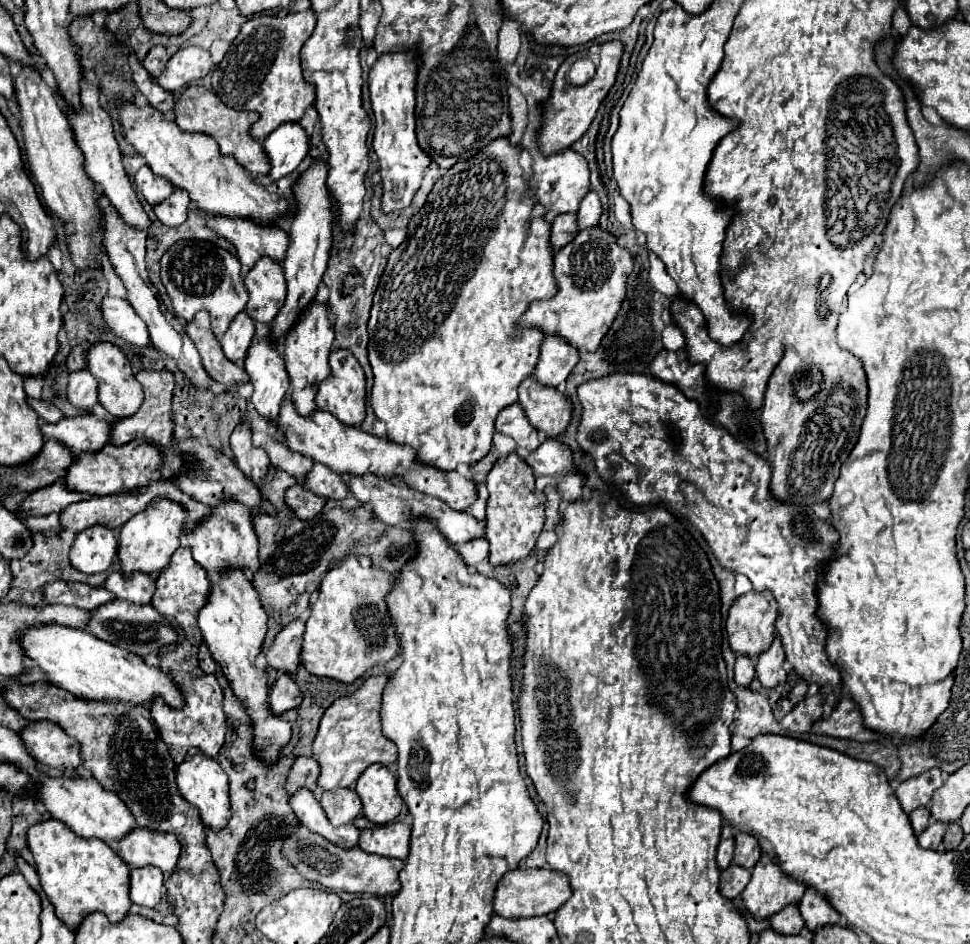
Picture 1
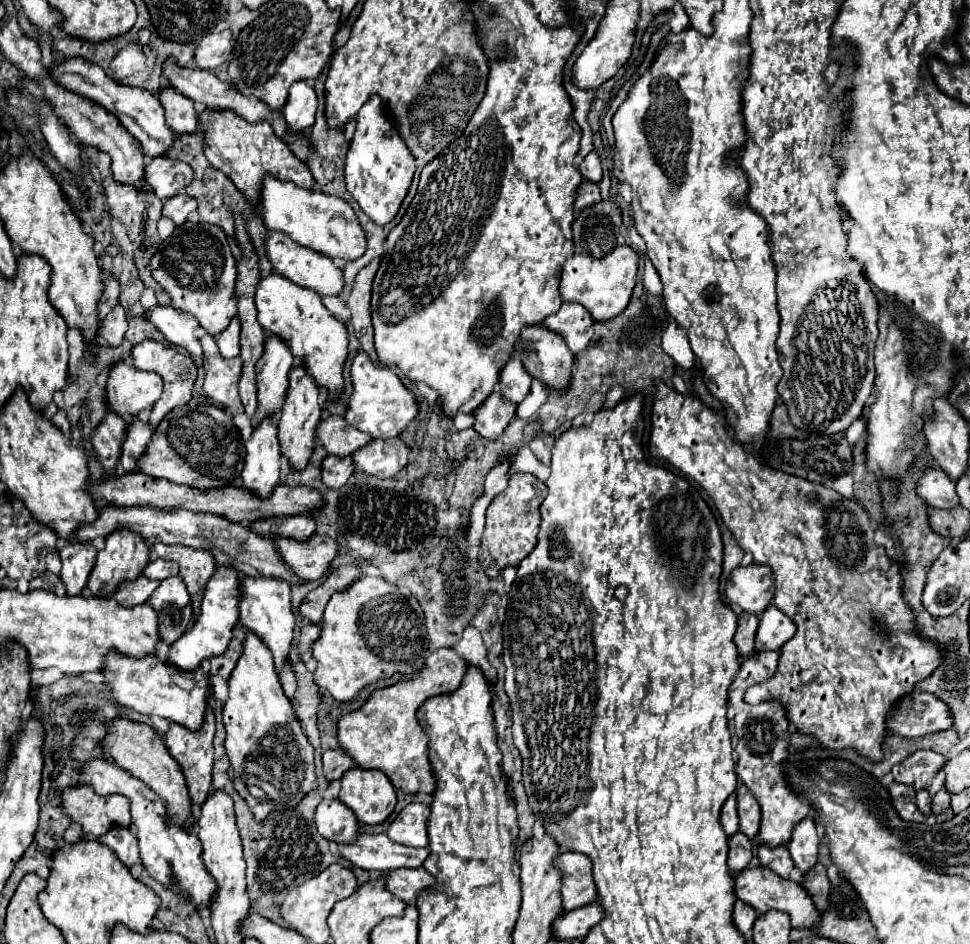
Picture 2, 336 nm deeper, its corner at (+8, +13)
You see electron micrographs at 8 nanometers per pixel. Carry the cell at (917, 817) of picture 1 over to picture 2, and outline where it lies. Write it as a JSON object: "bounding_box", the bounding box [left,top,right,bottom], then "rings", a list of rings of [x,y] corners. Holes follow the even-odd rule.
{"bounding_box":[916,790,932,816],"rings":[[[918,790],[918,792],[916,792],[916,804],[918,804],[918,810],[920,810],[922,814],[926,814],[926,816],[932,814],[932,808],[930,808],[930,796],[928,796],[926,790]]]}

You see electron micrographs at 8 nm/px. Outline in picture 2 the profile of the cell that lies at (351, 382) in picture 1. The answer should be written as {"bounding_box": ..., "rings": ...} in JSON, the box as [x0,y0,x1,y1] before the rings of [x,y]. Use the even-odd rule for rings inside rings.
{"bounding_box":[346,352,418,438],"rings":[[[358,352],[352,366],[350,366],[350,376],[352,376],[352,396],[348,400],[348,408],[346,408],[346,422],[366,434],[370,434],[372,438],[394,438],[398,436],[408,422],[416,416],[418,412],[418,404],[414,400],[414,396],[410,394],[410,390],[400,382],[400,378],[396,376],[394,370],[390,368],[378,368],[370,362],[366,352]]]}

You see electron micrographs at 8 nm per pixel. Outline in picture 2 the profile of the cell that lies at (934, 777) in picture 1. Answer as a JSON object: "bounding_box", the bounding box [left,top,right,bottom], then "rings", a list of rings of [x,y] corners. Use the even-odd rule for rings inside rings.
{"bounding_box":[892,750,944,790],"rings":[[[918,750],[892,768],[894,782],[910,784],[916,790],[928,788],[932,778],[944,766],[944,756],[930,750]]]}

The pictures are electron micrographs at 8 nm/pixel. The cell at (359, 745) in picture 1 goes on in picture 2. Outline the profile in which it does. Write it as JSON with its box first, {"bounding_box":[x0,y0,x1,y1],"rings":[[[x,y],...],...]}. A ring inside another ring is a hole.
{"bounding_box":[336,648,466,794],"rings":[[[440,648],[430,654],[422,672],[416,678],[400,680],[392,686],[374,690],[368,700],[354,712],[342,714],[338,718],[336,740],[342,750],[354,760],[358,768],[374,768],[388,774],[390,782],[404,790],[406,794],[432,794],[436,780],[428,764],[426,754],[426,734],[418,726],[416,710],[418,706],[436,694],[452,692],[460,684],[466,672],[466,660],[462,660],[454,650]]]}

